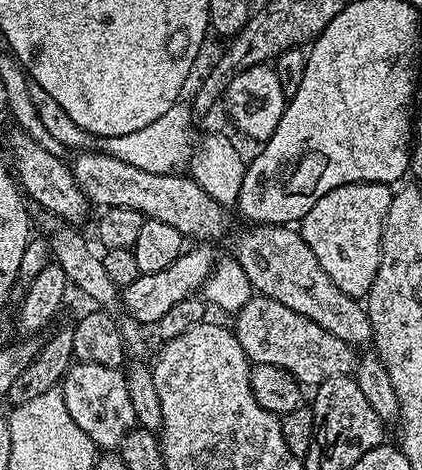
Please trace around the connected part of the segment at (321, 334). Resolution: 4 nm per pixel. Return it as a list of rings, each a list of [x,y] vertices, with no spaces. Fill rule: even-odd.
[[[253,295],[233,317],[232,331],[251,364],[271,364],[288,370],[303,386],[317,386],[333,376],[347,375],[355,367],[355,349],[304,314],[288,310],[267,296]]]

